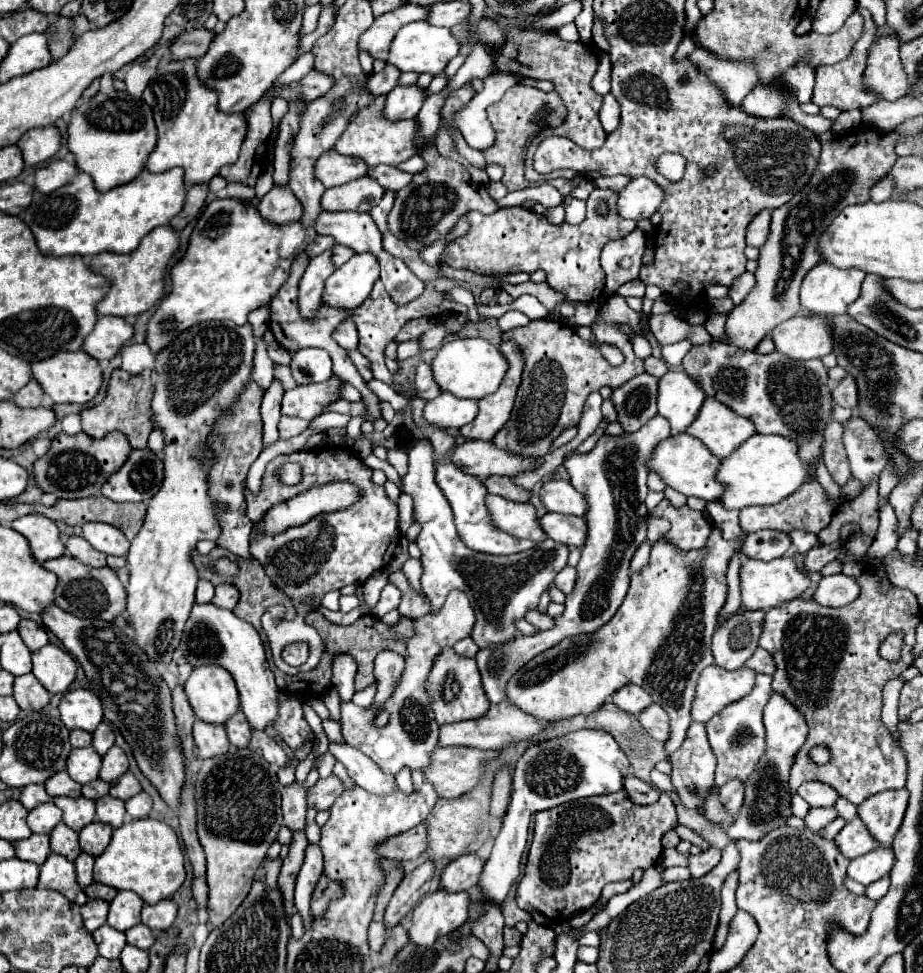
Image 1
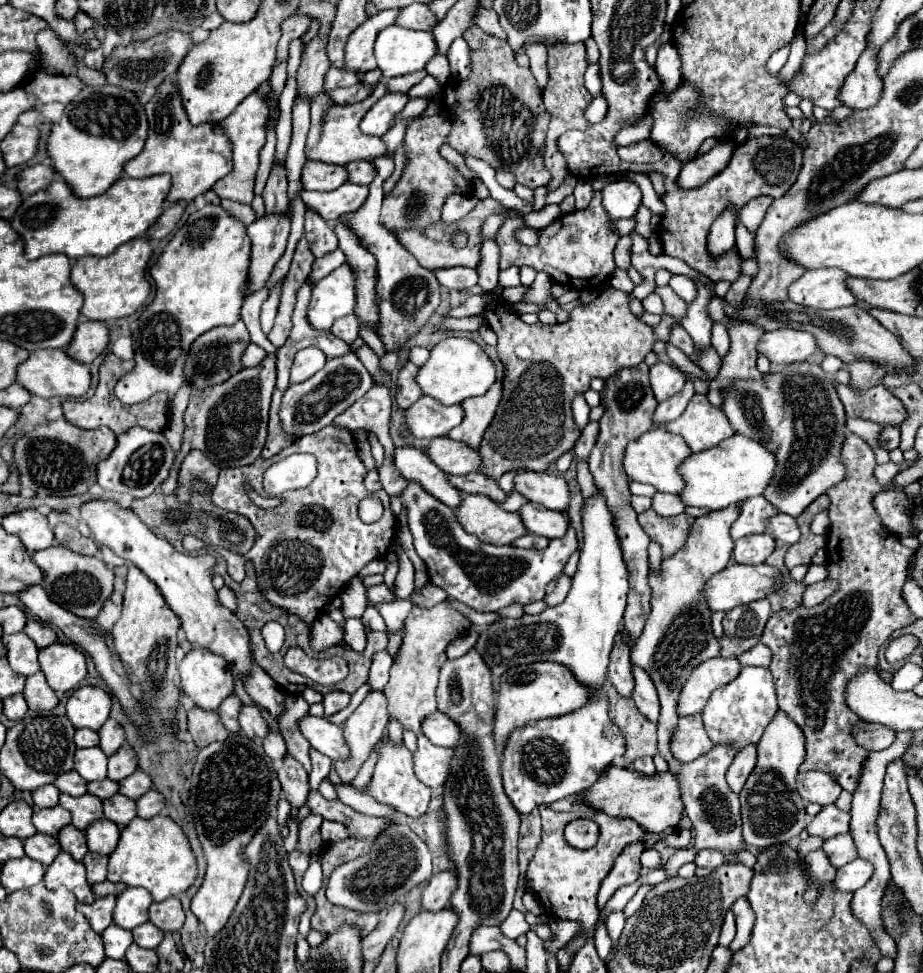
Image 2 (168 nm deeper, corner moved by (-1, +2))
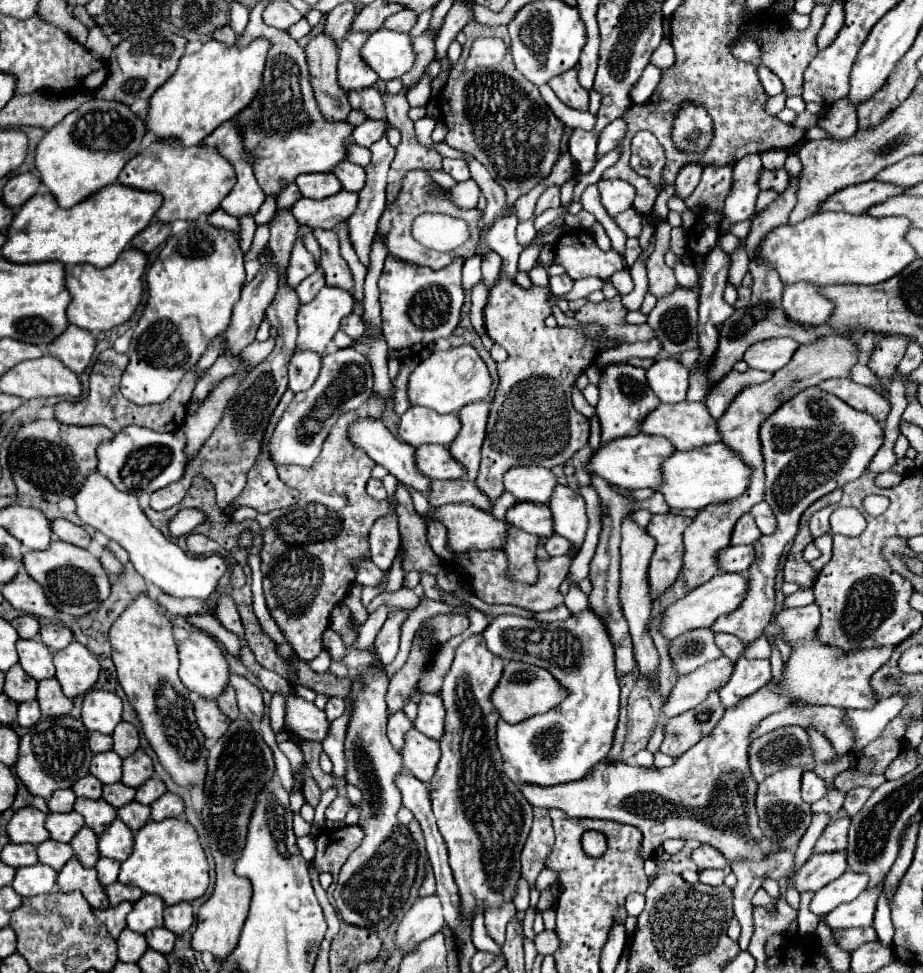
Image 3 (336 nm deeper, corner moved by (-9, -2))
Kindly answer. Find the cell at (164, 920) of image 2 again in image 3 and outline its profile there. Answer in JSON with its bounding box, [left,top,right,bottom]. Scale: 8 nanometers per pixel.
[163,902,193,936]

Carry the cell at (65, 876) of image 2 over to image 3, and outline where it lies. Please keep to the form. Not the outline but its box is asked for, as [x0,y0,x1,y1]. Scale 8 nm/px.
[57,858,109,910]

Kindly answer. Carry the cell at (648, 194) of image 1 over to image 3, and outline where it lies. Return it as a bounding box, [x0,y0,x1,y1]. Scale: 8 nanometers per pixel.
[599,180,635,216]

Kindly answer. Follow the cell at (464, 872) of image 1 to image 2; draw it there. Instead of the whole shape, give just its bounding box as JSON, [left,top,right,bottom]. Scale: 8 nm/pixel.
[421,870,455,912]

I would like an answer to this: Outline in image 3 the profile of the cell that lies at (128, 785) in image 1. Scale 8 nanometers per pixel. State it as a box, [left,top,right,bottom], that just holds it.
[135,776,167,804]

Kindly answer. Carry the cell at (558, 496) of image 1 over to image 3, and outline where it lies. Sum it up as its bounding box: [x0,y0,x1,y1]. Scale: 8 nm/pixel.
[505,466,555,504]

